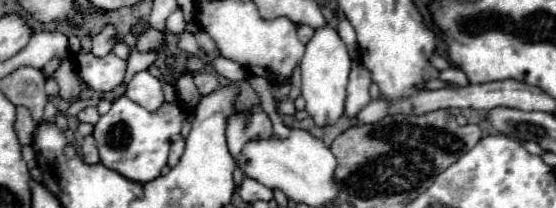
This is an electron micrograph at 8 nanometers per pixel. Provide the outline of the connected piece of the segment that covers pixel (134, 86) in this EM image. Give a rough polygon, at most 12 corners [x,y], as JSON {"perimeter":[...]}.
{"perimeter":[[137,72],[127,98],[147,110],[163,102],[163,84],[153,74]]}

